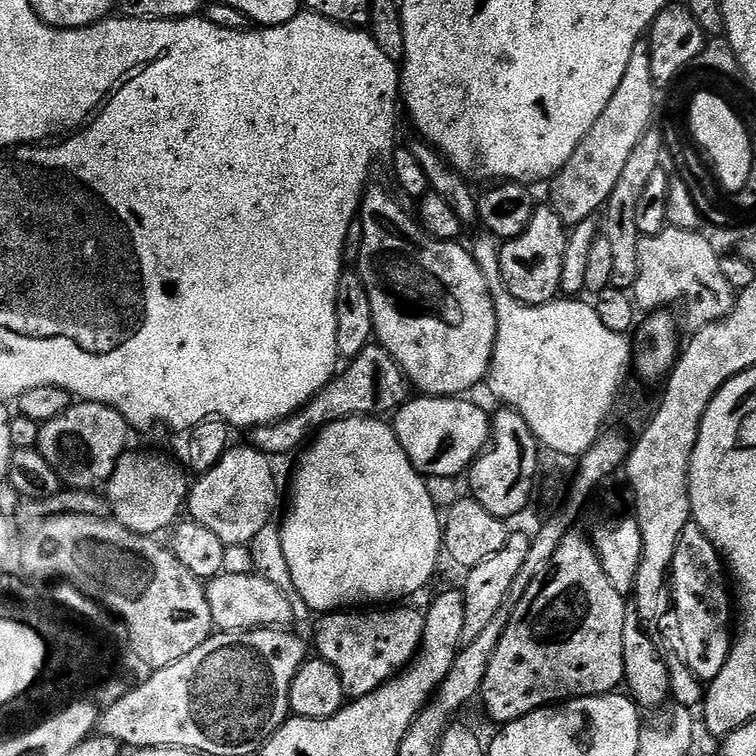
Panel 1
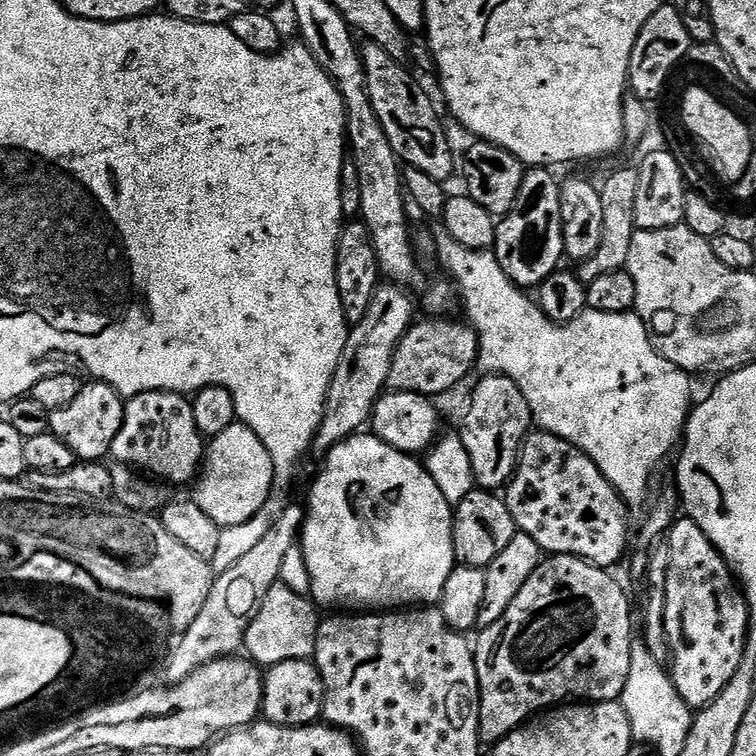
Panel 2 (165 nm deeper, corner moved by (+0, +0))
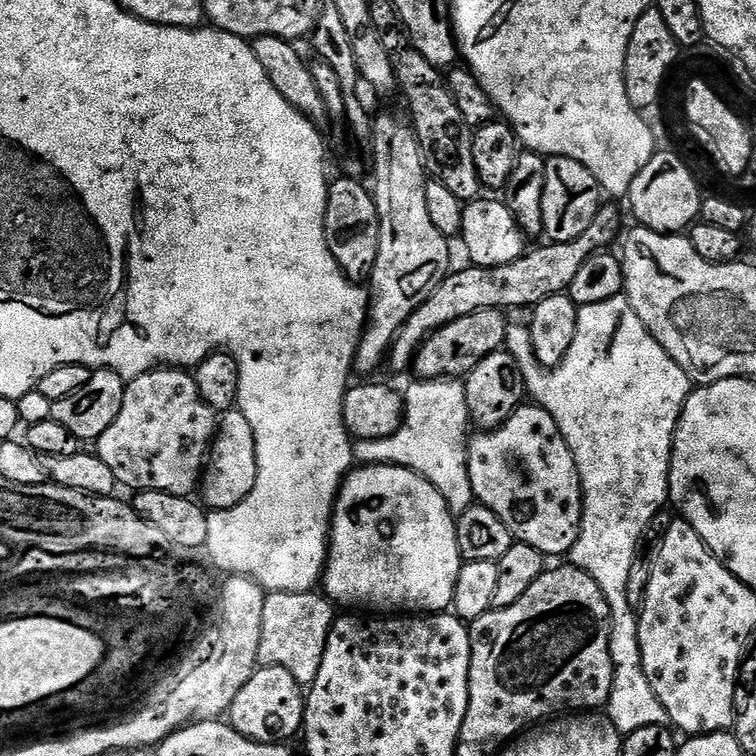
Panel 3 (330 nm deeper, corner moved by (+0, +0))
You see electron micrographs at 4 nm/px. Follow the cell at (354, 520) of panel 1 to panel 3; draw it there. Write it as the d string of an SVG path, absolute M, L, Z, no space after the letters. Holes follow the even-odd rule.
M365 464L356 466L349 471L340 486L340 492L336 496L336 506L332 510L332 527L328 542L328 559L324 565L322 577L322 592L332 601L333 605L345 604L348 610L368 610L373 608L376 614L440 614L451 609L454 598L454 586L458 582L458 574L462 557L458 550L458 538L456 537L456 522L454 514L448 508L448 503L434 490L434 486L426 478L415 473L412 469L403 468L400 465L390 464Z

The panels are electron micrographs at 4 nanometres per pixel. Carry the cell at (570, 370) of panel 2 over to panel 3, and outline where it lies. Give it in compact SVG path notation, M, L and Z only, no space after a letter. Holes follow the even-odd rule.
M623 295L606 302L594 302L592 307L581 311L578 330L574 334L574 346L562 358L557 368L543 368L538 362L532 345L532 333L527 327L509 327L506 350L516 359L524 375L524 386L529 397L554 418L580 475L580 489L584 495L584 513L580 523L578 542L570 549L567 559L571 567L586 570L594 582L606 594L610 606L612 629L610 630L610 654L614 666L612 693L606 705L606 715L612 725L627 734L642 730L642 726L667 725L669 723L662 702L650 690L646 674L642 670L642 654L638 642L638 612L627 597L631 568L637 564L636 551L640 539L649 531L651 520L669 503L668 479L672 461L672 443L682 410L688 395L694 391L692 379L662 350L662 346L650 334L650 330L634 314L630 302Z

